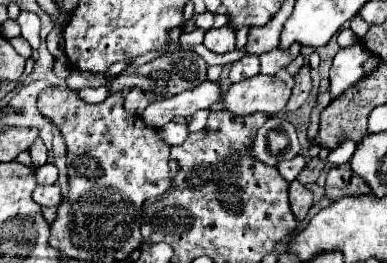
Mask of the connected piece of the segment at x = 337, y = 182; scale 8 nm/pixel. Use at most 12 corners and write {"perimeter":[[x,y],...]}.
{"perimeter":[[350,162],[332,166],[326,196],[340,200],[350,194],[370,194],[364,178],[350,170]]}

